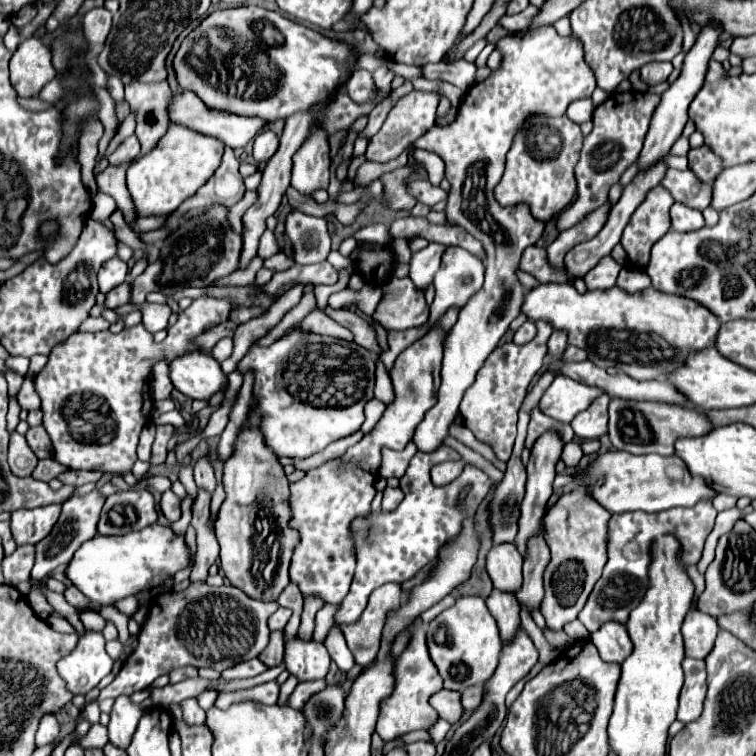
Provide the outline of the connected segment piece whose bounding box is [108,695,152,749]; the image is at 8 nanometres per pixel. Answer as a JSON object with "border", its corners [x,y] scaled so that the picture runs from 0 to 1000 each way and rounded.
{"border":[[[159,919],[151,927],[151,935],[146,940],[146,956],[143,956],[146,983],[151,983],[159,991],[167,991],[180,967],[183,951],[188,951],[188,946],[193,946],[193,940],[198,935],[201,935],[201,930],[196,925],[180,933],[172,927],[172,922]]]}

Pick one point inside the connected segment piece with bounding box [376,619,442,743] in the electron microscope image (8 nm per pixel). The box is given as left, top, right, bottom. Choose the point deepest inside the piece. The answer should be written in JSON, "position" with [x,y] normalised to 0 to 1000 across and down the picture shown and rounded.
{"position":[538,938]}

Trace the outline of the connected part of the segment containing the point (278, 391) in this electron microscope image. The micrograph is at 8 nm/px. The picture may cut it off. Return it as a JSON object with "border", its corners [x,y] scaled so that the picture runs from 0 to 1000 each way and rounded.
{"border":[[[384,433],[376,446],[370,446],[357,459],[333,456],[328,467],[317,475],[312,485],[320,496],[325,491],[336,493],[333,512],[333,538],[344,552],[341,570],[347,570],[352,591],[357,591],[368,604],[405,607],[439,583],[466,575],[481,560],[481,536],[495,525],[495,472],[487,462],[471,456],[468,451],[452,451],[434,443],[418,443]]]}

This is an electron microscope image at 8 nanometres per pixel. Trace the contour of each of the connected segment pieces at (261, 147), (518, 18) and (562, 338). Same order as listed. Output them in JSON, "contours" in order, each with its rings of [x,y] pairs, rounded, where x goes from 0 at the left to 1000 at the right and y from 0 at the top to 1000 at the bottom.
{"contours":[[[[347,173],[336,184],[336,210],[354,213],[368,197],[368,179],[362,173]]],[[[701,7],[701,9],[696,9],[696,12],[693,12],[690,17],[685,17],[685,20],[677,20],[677,22],[667,20],[667,22],[661,25],[661,33],[669,36],[672,41],[690,41],[690,38],[701,36],[701,25],[706,25],[706,20],[712,20],[712,9]]],[[[731,438],[728,451],[725,451],[725,470],[743,470],[751,456],[751,443],[749,438]]]]}

